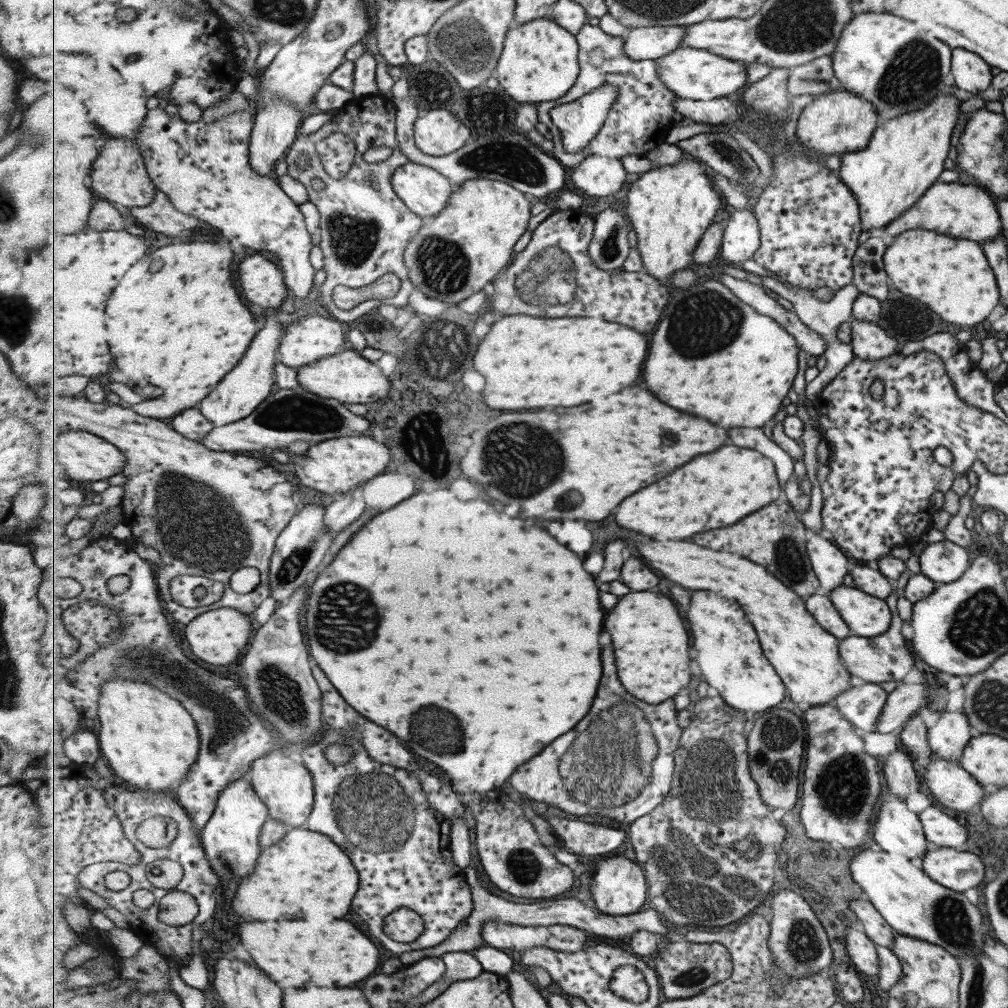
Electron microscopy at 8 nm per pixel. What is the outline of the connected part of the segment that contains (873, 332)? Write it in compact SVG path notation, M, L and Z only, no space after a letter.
M851 318L851 342L854 356L871 361L898 352L899 342L876 323Z

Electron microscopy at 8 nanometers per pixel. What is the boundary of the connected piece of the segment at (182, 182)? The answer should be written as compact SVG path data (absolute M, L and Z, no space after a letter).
M155 107L149 110L141 132L137 134L136 144L146 161L147 172L151 180L167 193L171 203L180 211L193 215L211 226L221 230L227 240L239 242L253 251L269 251L281 260L288 288L295 294L296 300L309 299L314 289L317 270L311 266L311 234L306 223L302 206L296 203L284 190L278 180L255 171L251 165L250 146L254 132L256 109L237 110L225 113L213 124L202 119L187 123L179 116L168 116L164 109Z

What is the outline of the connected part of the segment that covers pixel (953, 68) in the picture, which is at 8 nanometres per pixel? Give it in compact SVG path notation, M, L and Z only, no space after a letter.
M951 49L950 53L950 73L954 86L972 95L989 88L993 75L991 67L985 61L963 49Z

